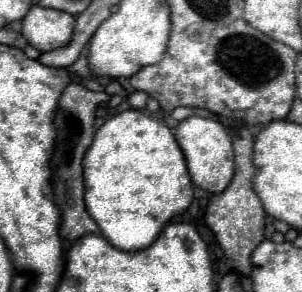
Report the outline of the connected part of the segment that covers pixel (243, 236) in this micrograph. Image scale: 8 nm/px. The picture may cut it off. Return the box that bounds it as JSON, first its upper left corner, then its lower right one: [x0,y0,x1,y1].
[204,126,266,276]

